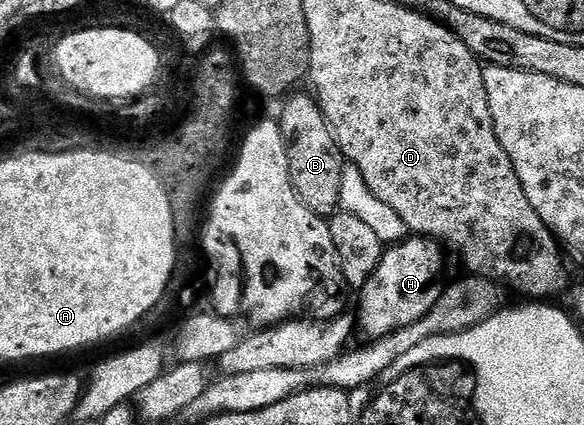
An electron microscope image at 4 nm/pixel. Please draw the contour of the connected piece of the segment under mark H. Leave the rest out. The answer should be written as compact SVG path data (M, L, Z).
M415 235L386 248L377 269L358 292L358 330L364 331L372 341L421 321L442 293L442 283L439 283L445 269L444 254L442 244L427 236Z

